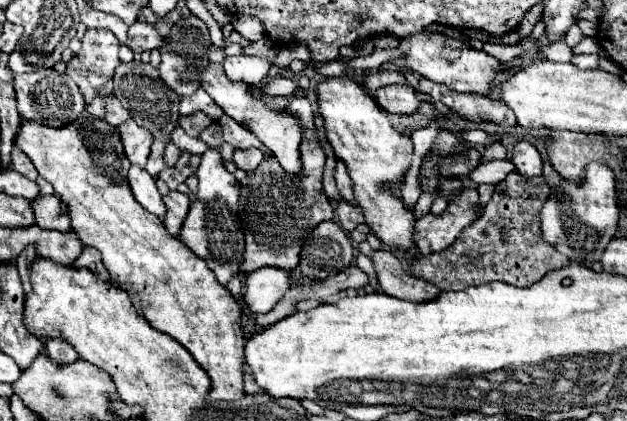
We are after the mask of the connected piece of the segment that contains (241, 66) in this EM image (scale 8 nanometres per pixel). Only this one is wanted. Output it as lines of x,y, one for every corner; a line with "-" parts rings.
228,56
224,60
224,70
230,80
244,80
250,84
258,84
268,76
270,64
256,56

